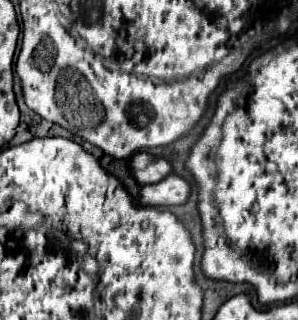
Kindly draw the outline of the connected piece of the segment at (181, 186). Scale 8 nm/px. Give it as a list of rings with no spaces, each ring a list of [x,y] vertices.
[[[168,175],[164,181],[146,185],[140,191],[140,203],[142,205],[154,205],[154,207],[170,207],[170,205],[182,205],[190,199],[190,183],[180,175]]]

